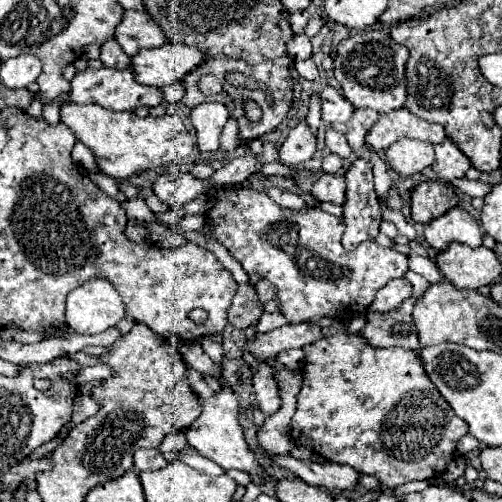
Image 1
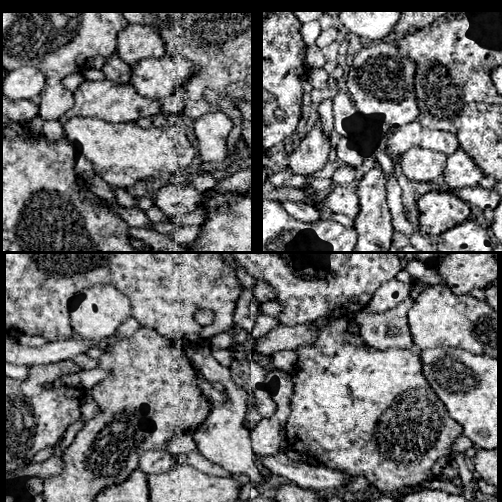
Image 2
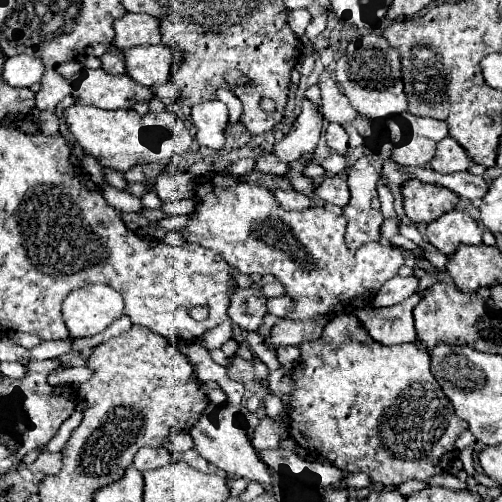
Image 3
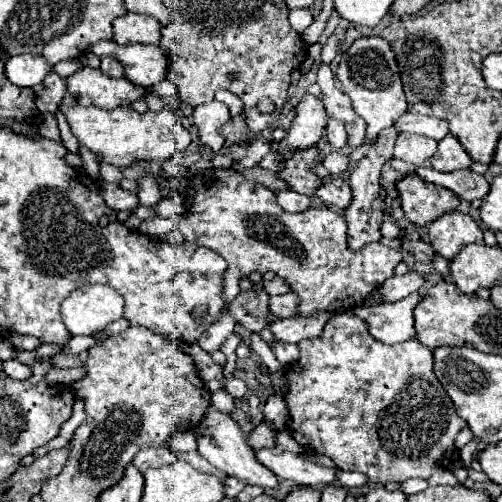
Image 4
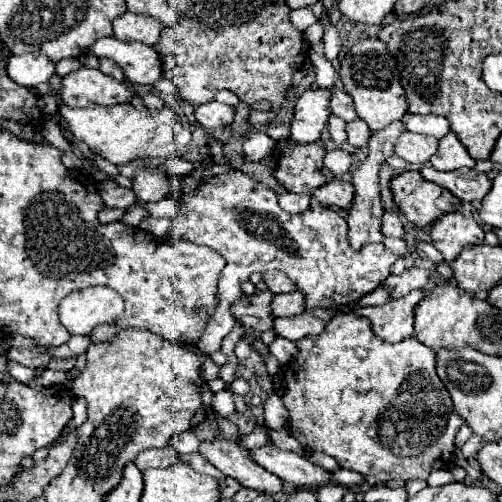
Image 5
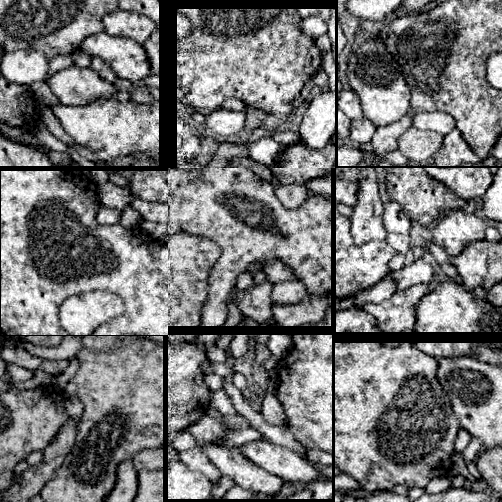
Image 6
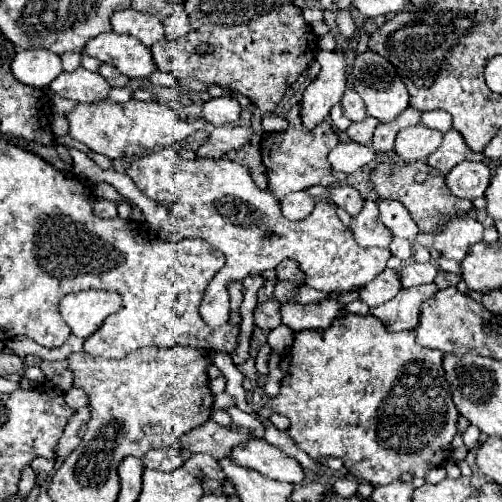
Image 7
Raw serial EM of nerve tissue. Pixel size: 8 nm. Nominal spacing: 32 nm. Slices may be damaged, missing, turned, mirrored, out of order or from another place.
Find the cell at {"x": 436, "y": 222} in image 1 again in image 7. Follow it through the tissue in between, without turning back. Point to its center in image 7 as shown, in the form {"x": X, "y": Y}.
{"x": 462, "y": 233}

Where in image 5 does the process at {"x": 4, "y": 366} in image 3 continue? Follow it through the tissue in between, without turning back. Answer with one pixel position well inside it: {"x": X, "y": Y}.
{"x": 21, "y": 373}

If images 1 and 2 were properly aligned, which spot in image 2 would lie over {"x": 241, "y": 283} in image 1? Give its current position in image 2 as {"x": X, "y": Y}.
{"x": 247, "y": 285}

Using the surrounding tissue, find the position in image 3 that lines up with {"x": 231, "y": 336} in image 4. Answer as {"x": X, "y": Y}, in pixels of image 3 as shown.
{"x": 231, "y": 336}

